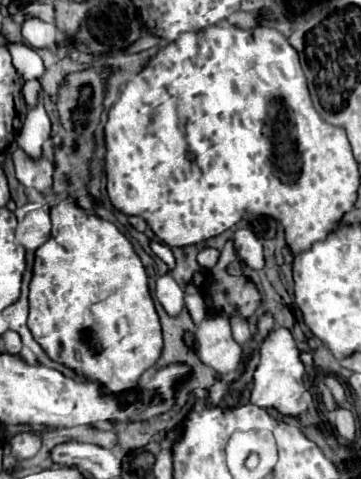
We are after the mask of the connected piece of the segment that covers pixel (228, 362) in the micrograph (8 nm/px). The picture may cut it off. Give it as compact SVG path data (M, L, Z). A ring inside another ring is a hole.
M207 313L204 321L198 325L194 339L186 339L192 345L198 339L198 355L210 365L216 373L228 375L240 367L242 347L230 335L228 317L212 317Z

